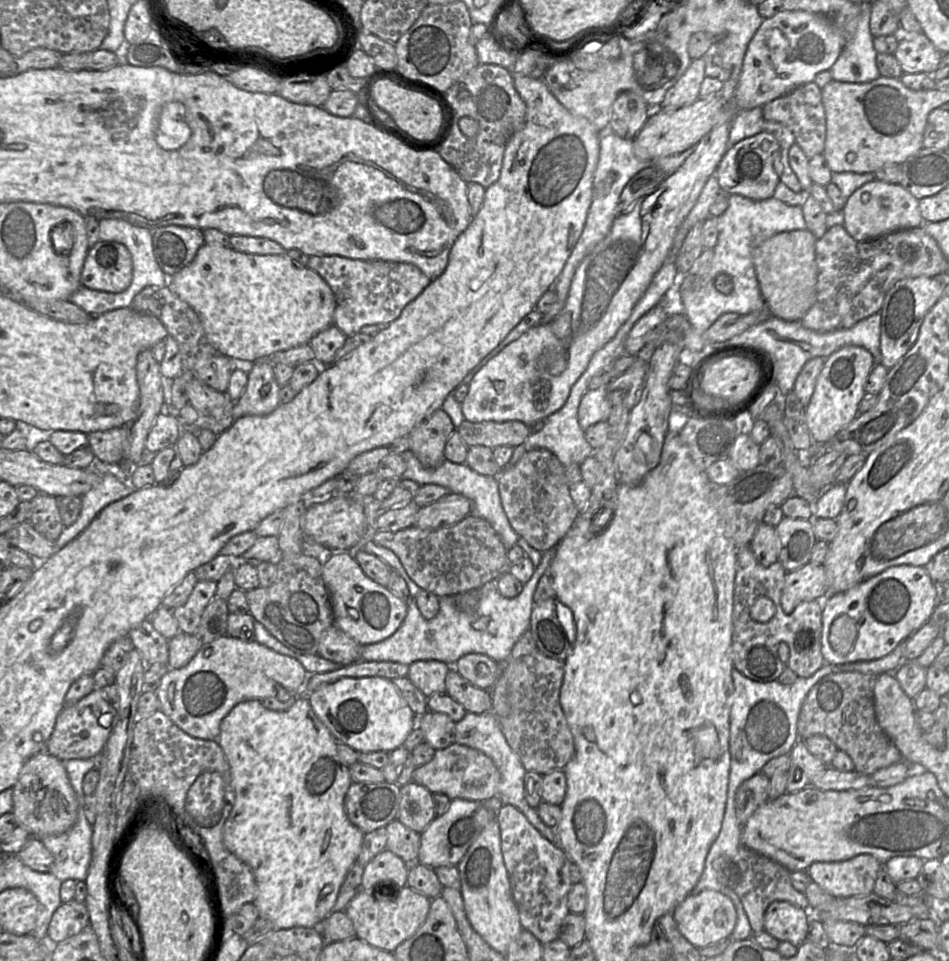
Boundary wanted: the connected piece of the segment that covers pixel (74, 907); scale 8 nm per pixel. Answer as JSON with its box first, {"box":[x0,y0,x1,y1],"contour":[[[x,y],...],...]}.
{"box":[47,900,89,944],"contour":[[[71,900],[62,903],[49,923],[47,936],[56,944],[79,934],[89,925],[89,914],[85,903]]]}

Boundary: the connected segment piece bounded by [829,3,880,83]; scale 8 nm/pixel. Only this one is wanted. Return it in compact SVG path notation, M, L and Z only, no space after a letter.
M861 3L862 12L858 22L856 33L850 42L847 42L840 56L830 68L832 79L839 82L848 83L868 83L880 76L876 65L878 52L873 46L873 35L870 31L870 3Z

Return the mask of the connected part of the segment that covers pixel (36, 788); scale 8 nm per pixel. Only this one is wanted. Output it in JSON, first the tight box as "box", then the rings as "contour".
{"box":[12,751,80,838],"contour":[[[46,751],[38,752],[24,764],[12,791],[12,813],[17,826],[28,830],[32,837],[42,838],[62,834],[77,820],[80,804],[64,764]]]}

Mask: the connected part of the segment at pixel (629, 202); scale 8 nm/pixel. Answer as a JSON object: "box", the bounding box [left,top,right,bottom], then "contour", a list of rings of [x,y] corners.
{"box":[616,166,664,216],"contour":[[[653,166],[635,174],[621,193],[616,216],[628,213],[638,199],[651,193],[664,179],[663,172]]]}

